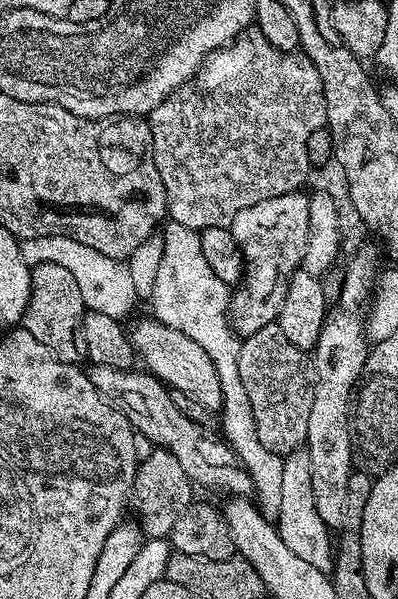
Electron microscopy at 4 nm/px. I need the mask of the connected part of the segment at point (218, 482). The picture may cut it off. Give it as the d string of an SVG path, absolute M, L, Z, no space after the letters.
M94 365L88 367L87 373L91 384L95 384L95 388L116 410L123 412L123 416L142 439L145 437L147 441L153 442L149 444L154 447L171 452L171 456L175 456L175 460L183 464L183 472L187 472L194 487L230 490L228 493L233 496L253 494L251 476L242 468L241 461L237 459L237 454L229 447L229 443L212 429L195 424L187 416L183 416L169 387L154 374L141 368L120 370Z

